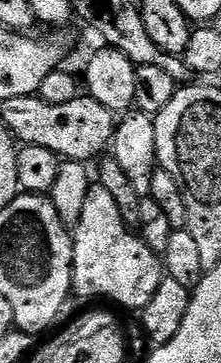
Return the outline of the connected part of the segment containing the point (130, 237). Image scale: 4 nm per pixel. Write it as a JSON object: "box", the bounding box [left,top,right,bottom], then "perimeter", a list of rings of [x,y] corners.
{"box":[73,185,163,313],"perimeter":[[[100,185],[90,186],[83,217],[79,217],[73,237],[73,291],[85,299],[110,299],[133,313],[155,297],[163,278],[158,252],[145,244],[140,234],[123,221],[115,197]]]}

